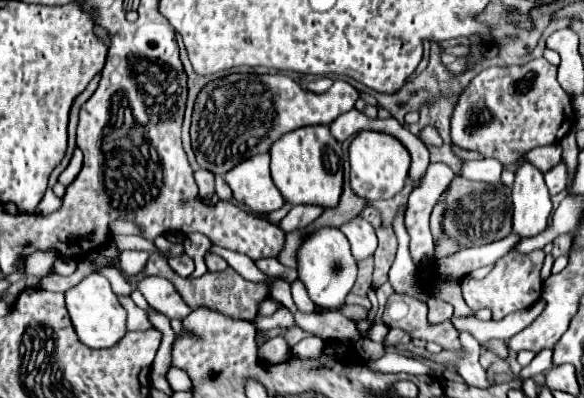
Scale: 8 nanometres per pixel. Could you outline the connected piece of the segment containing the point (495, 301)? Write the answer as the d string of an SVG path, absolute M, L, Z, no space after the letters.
M513 250L513 252L505 254L503 260L497 260L495 268L483 280L473 280L473 278L465 276L461 280L461 290L463 290L463 298L465 298L467 306L471 310L489 308L493 312L493 320L501 320L515 310L525 310L525 308L533 306L541 298L543 284L541 284L539 272L543 268L543 260L545 260L543 250L537 250L531 254L519 254Z

